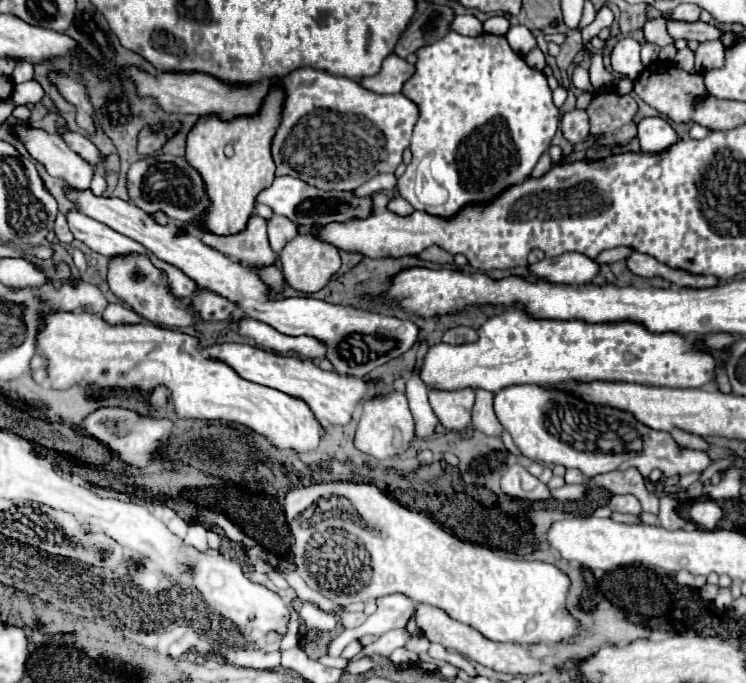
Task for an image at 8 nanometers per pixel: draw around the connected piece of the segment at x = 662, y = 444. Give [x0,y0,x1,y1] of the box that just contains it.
[493,385,713,477]

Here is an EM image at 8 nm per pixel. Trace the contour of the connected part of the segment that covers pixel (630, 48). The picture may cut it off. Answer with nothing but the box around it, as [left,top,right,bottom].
[611,37,645,81]

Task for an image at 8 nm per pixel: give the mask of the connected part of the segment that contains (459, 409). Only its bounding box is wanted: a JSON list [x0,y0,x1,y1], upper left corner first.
[429,391,475,439]

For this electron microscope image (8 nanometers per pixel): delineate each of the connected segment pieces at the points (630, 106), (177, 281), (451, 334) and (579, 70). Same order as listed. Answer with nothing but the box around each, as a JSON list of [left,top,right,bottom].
[[587,91,637,143],[151,257,197,299],[443,327,477,345],[573,65,593,91]]

